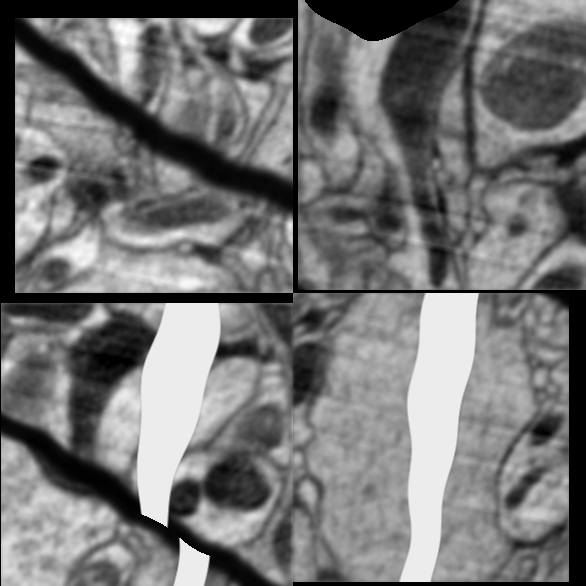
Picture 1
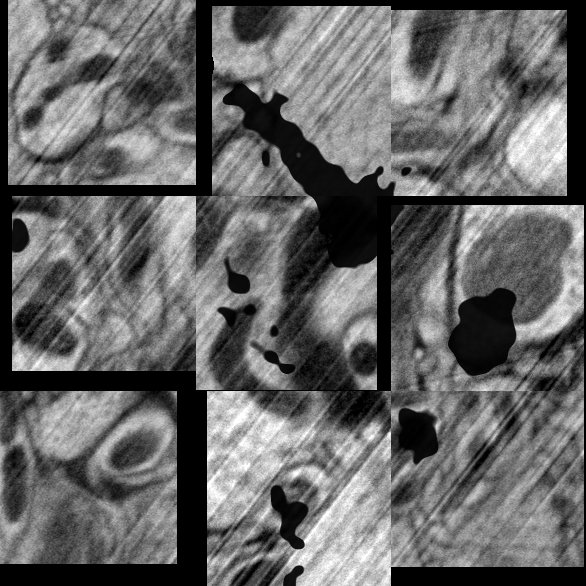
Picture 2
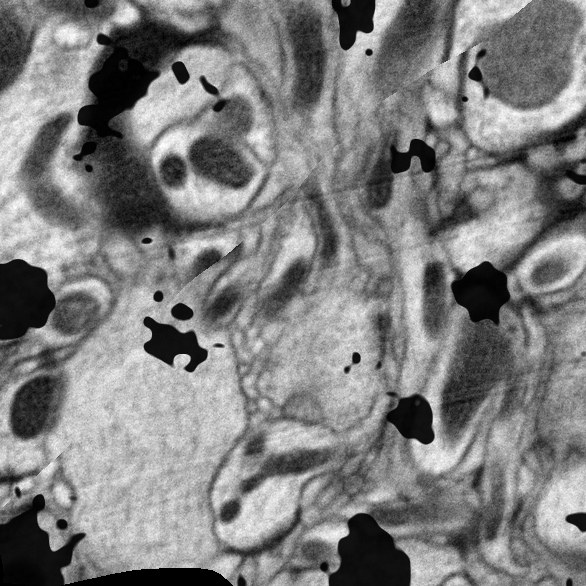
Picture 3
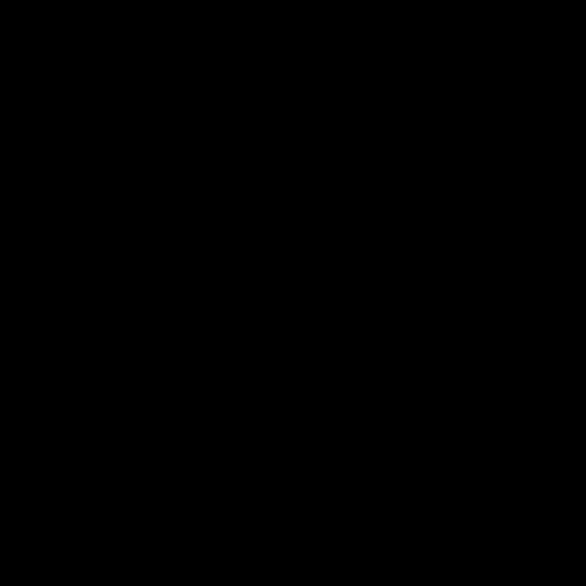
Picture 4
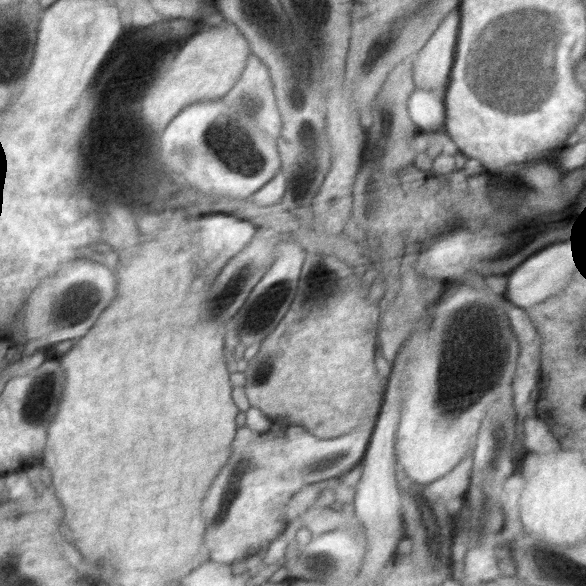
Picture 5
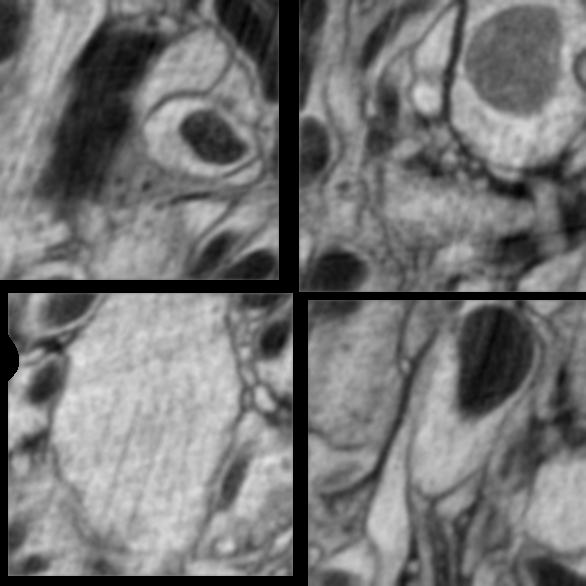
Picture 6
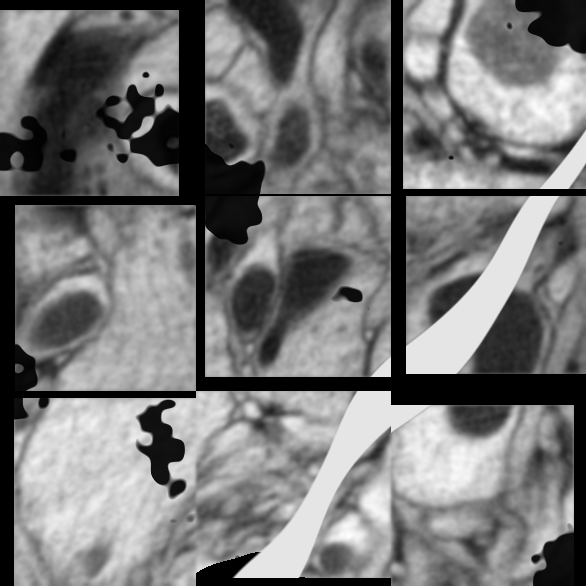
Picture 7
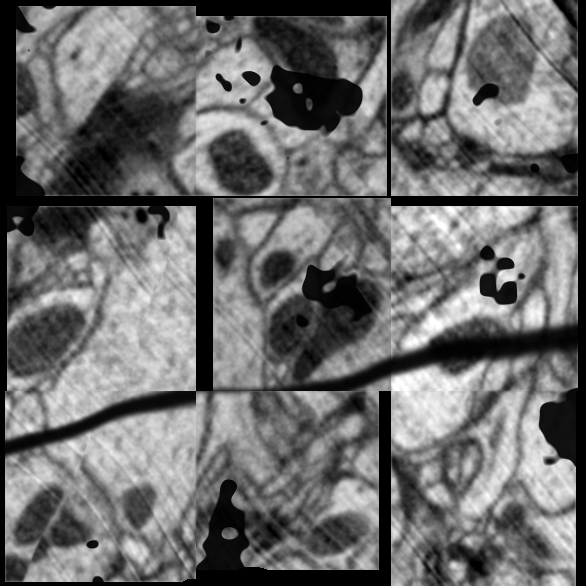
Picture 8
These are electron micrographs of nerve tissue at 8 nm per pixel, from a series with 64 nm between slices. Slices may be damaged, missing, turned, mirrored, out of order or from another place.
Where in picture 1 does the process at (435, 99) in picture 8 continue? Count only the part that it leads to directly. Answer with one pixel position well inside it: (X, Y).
(456, 154)

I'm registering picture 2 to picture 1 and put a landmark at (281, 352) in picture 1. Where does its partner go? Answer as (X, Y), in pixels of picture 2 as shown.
(68, 210)

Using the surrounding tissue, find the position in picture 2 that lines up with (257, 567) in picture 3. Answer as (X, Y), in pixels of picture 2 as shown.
(59, 175)

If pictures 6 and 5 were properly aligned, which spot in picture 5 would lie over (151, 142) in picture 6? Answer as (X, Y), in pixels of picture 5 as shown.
(173, 150)

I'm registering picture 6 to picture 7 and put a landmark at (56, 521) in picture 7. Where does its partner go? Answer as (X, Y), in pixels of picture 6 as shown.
(97, 475)

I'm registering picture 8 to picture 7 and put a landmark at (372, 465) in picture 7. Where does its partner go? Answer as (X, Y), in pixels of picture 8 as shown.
(356, 421)

